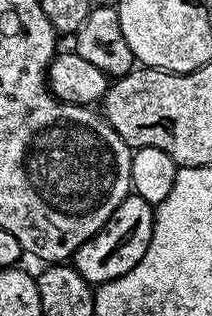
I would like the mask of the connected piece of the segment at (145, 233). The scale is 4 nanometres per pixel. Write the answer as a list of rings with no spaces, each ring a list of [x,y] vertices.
[[[134,193],[125,196],[121,205],[113,209],[109,221],[89,241],[85,241],[75,250],[73,266],[85,281],[93,285],[108,283],[133,269],[141,257],[145,257],[145,249],[149,249],[149,241],[153,237],[155,224],[155,207],[149,201]]]

